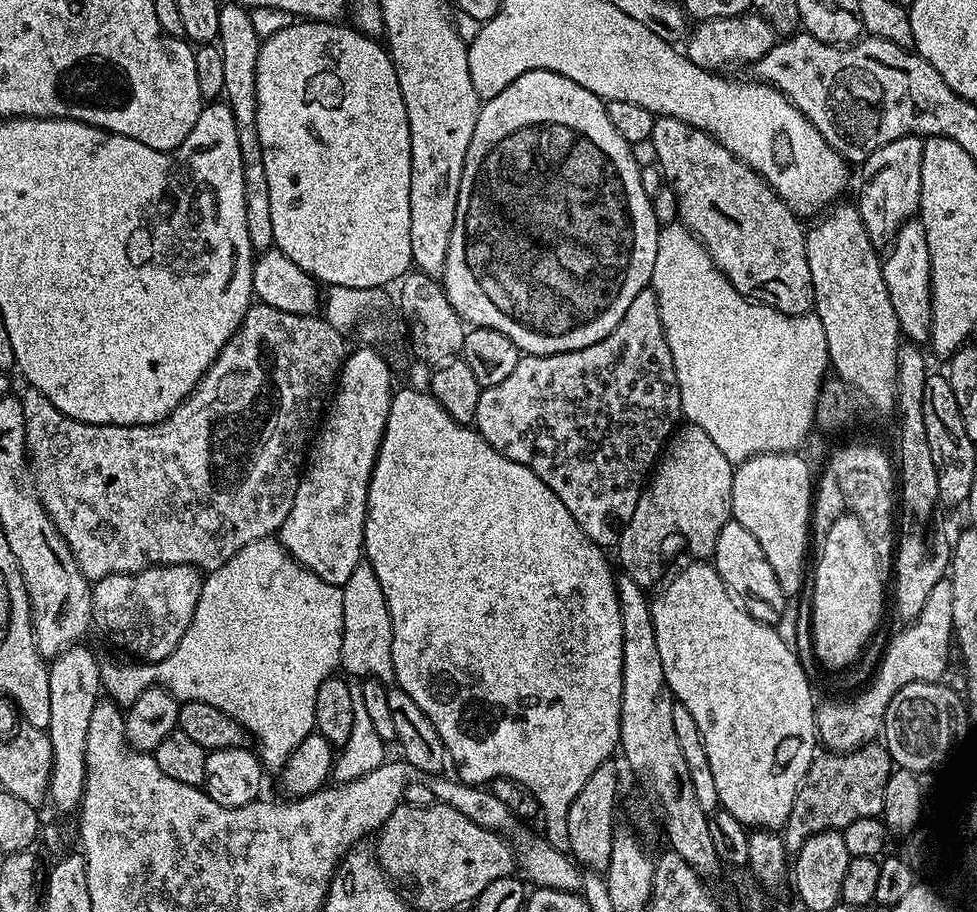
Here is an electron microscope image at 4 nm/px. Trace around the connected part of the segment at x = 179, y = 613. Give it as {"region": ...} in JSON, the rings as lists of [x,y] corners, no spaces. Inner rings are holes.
{"region":[[[159,564],[157,568],[147,568],[141,572],[107,576],[91,585],[95,627],[100,627],[118,647],[125,648],[130,655],[149,660],[149,665],[155,666],[162,658],[169,656],[178,642],[182,642],[182,634],[186,634],[190,618],[194,618],[194,606],[198,606],[198,594],[203,585],[201,569],[188,564]]]}

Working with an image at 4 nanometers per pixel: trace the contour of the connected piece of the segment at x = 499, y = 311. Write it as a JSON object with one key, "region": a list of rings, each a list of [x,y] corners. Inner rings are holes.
{"region":[[[550,70],[527,72],[522,74],[522,78],[510,82],[502,94],[483,101],[478,126],[474,126],[474,138],[470,138],[470,150],[466,150],[462,186],[458,190],[458,210],[454,214],[450,250],[446,250],[442,277],[444,294],[465,325],[498,330],[498,334],[506,334],[506,338],[510,338],[521,353],[530,356],[549,356],[594,346],[594,342],[606,338],[606,334],[622,322],[622,314],[626,314],[630,302],[634,302],[634,297],[652,282],[662,226],[656,221],[649,189],[644,189],[644,180],[632,153],[635,152],[633,145],[624,141],[618,130],[614,130],[614,125],[606,118],[604,105],[605,101],[599,96],[594,96],[585,88],[577,88],[570,78],[562,78],[562,74],[554,74]]]}

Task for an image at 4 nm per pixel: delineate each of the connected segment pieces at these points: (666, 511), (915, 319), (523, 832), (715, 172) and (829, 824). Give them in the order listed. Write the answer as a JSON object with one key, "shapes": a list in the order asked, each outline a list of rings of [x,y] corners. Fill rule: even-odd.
{"shapes":[[[[696,424],[677,427],[668,437],[648,477],[648,483],[644,485],[638,506],[634,506],[634,515],[630,522],[626,522],[626,530],[622,530],[618,553],[620,564],[624,567],[621,568],[623,575],[638,582],[640,588],[652,590],[661,583],[660,556],[664,560],[672,560],[685,552],[693,561],[707,561],[718,542],[718,530],[722,530],[722,526],[732,519],[733,471],[734,465],[728,461],[726,454],[722,454],[722,450],[718,450],[718,446],[714,446],[706,430]]],[[[920,219],[907,220],[900,227],[882,263],[886,290],[890,294],[890,306],[894,306],[894,314],[898,314],[901,333],[912,342],[927,341],[932,321],[932,271],[930,250],[926,246],[926,230]]],[[[428,774],[423,777],[422,782],[430,790],[430,794],[434,794],[437,804],[448,804],[454,810],[458,810],[458,814],[466,814],[470,822],[478,822],[482,830],[498,832],[507,838],[516,858],[516,868],[529,885],[563,892],[581,891],[582,868],[563,847],[557,846],[553,841],[545,840],[543,835],[536,833],[535,836],[528,829],[531,827],[518,822],[516,815],[506,810],[501,800],[494,798],[491,787],[466,784],[459,778],[449,776],[448,774]]],[[[657,116],[654,122],[654,130],[650,141],[650,149],[656,155],[656,160],[660,163],[660,168],[664,171],[667,187],[674,190],[676,201],[678,202],[678,220],[679,223],[685,224],[687,228],[698,239],[704,243],[704,248],[710,254],[710,258],[716,263],[716,269],[721,272],[735,286],[743,296],[747,296],[750,300],[755,300],[757,304],[768,304],[772,308],[784,312],[787,316],[807,316],[814,308],[814,286],[810,282],[810,262],[806,262],[806,228],[801,217],[797,216],[788,203],[782,198],[778,198],[778,194],[770,185],[765,182],[750,166],[746,166],[734,154],[730,154],[730,150],[726,150],[726,146],[722,146],[710,134],[706,134],[702,130],[698,130],[694,126],[690,126],[686,122],[682,122],[678,118],[670,118],[669,116]]],[[[873,742],[856,748],[853,752],[829,752],[817,755],[810,770],[806,770],[806,778],[800,783],[798,794],[794,798],[794,806],[790,806],[790,818],[786,818],[782,829],[784,847],[789,853],[795,852],[810,838],[819,832],[843,830],[850,826],[850,822],[858,822],[858,818],[879,817],[884,811],[882,798],[884,797],[884,783],[894,770],[892,757],[883,743]]]]}

